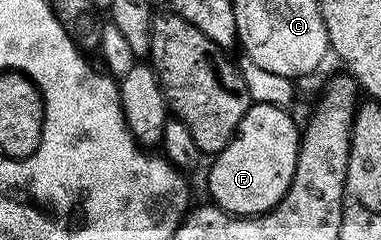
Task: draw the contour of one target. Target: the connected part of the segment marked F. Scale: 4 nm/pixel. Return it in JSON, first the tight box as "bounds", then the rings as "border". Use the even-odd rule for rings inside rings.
{"bounds":[208,102,301,216],"border":[[[253,102],[246,116],[242,116],[242,124],[238,124],[236,134],[226,144],[220,154],[211,159],[212,167],[208,170],[208,190],[212,193],[211,201],[221,210],[233,216],[255,216],[273,210],[282,200],[282,196],[290,188],[292,177],[296,171],[296,157],[300,151],[301,131],[296,130],[296,122],[288,115],[283,106]]]}

